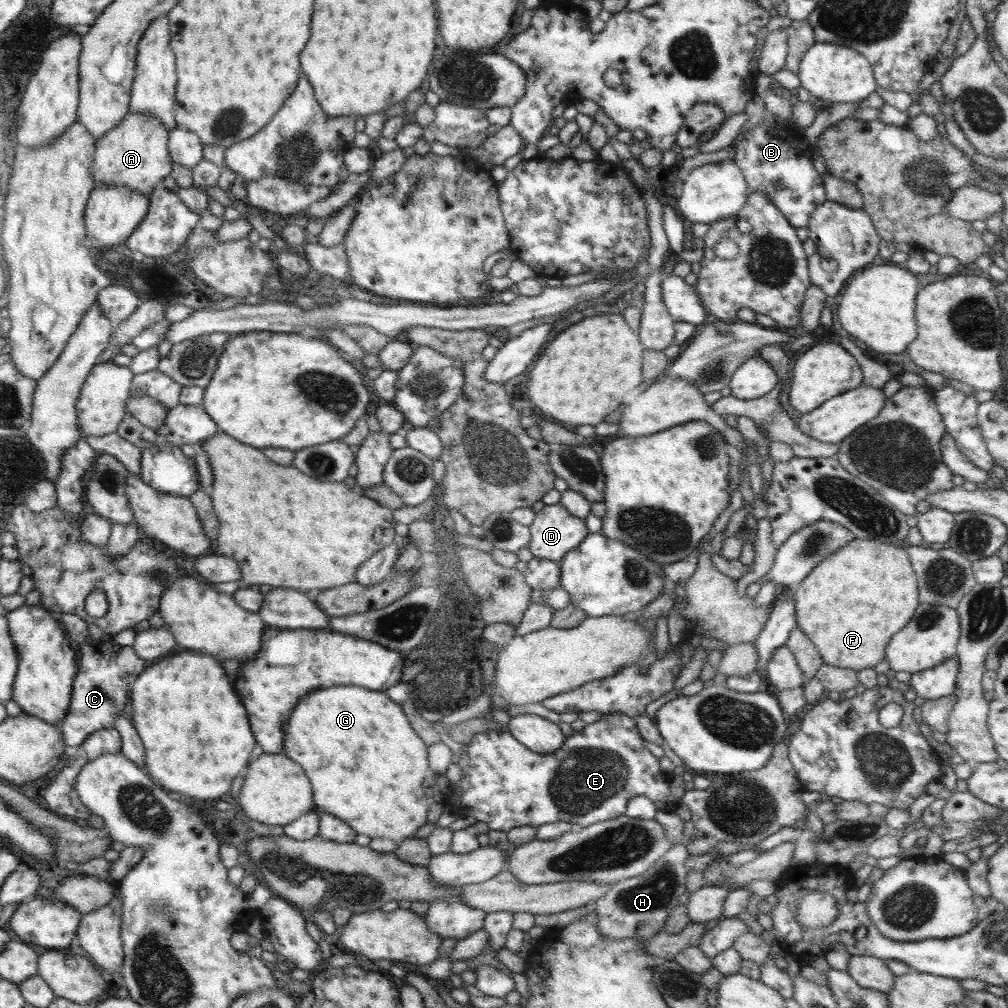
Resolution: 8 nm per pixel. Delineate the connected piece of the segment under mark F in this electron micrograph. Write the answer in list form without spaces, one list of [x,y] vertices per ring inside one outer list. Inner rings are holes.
[[[856,538],[816,564],[810,574],[794,587],[793,599],[797,627],[810,638],[823,661],[830,666],[857,671],[874,668],[885,659],[888,641],[910,622],[921,603],[917,576],[905,548]]]

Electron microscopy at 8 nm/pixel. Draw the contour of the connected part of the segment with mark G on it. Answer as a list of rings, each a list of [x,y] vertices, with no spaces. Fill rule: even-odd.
[[[334,685],[300,697],[288,717],[284,754],[298,762],[310,779],[314,808],[348,823],[356,834],[370,838],[386,837],[402,844],[426,824],[430,806],[422,783],[430,773],[428,745],[414,732],[401,705],[392,701],[385,692],[356,685]]]

